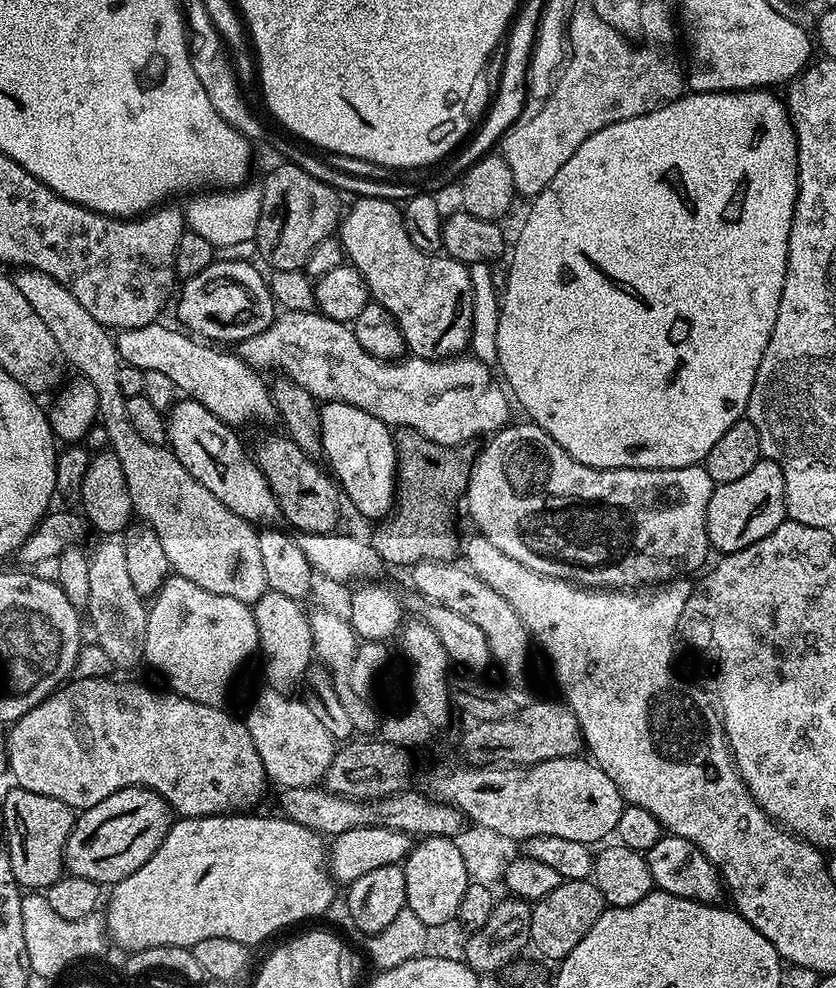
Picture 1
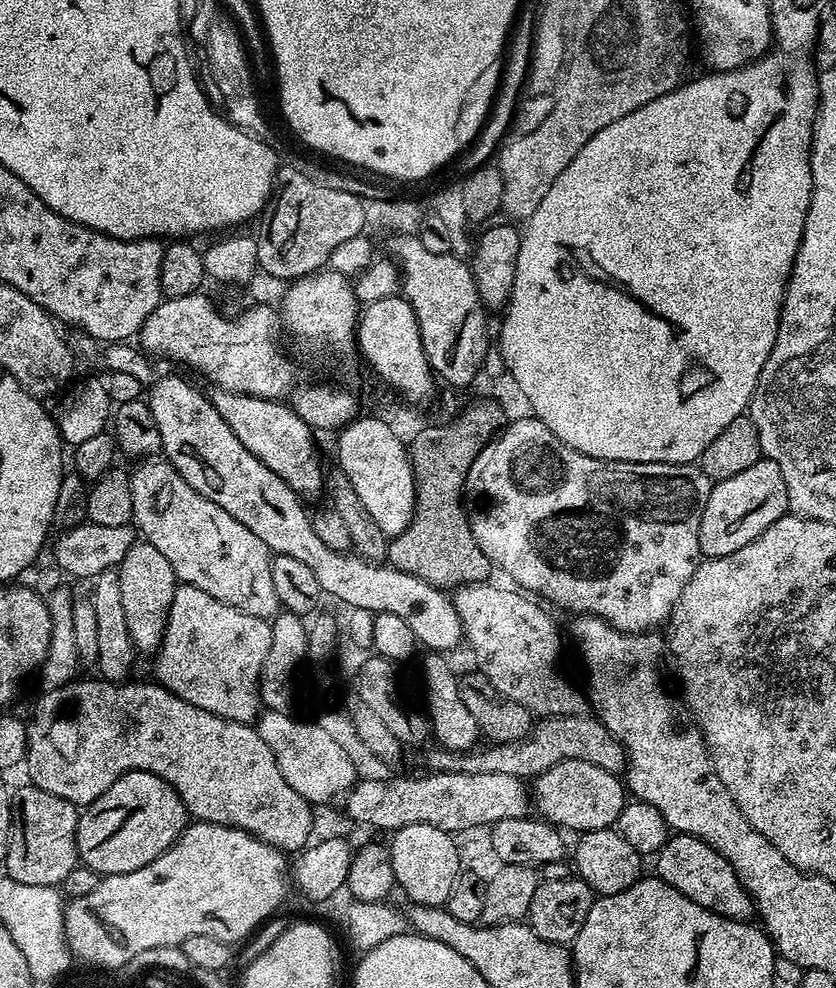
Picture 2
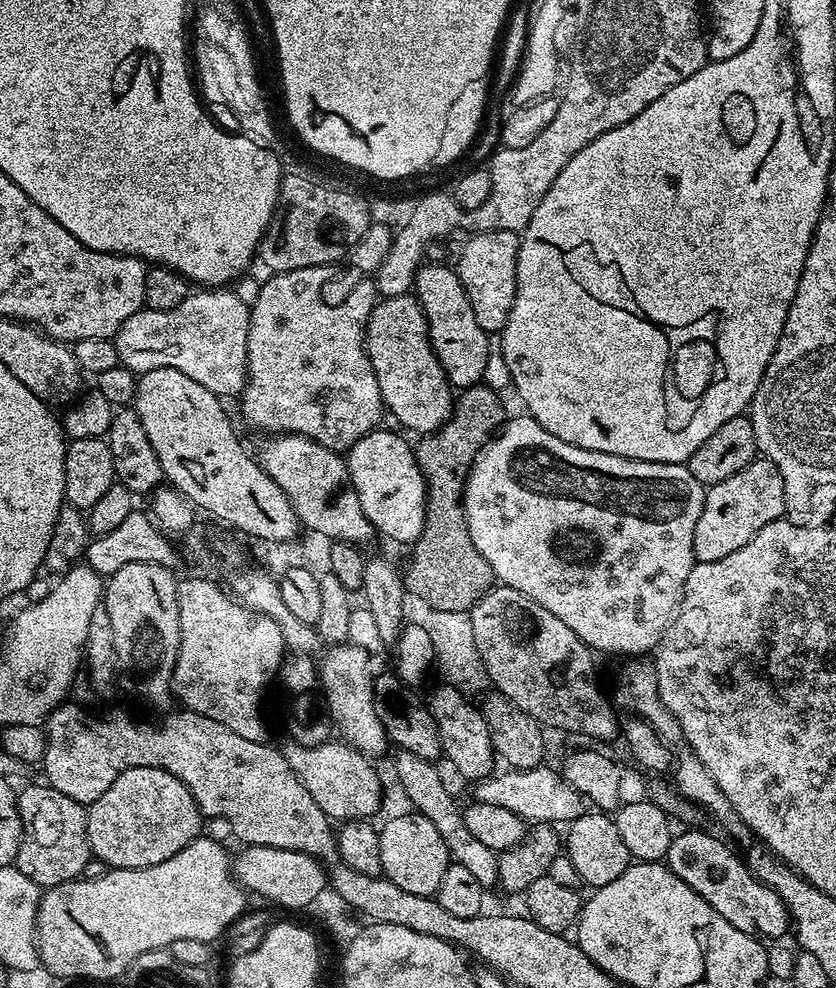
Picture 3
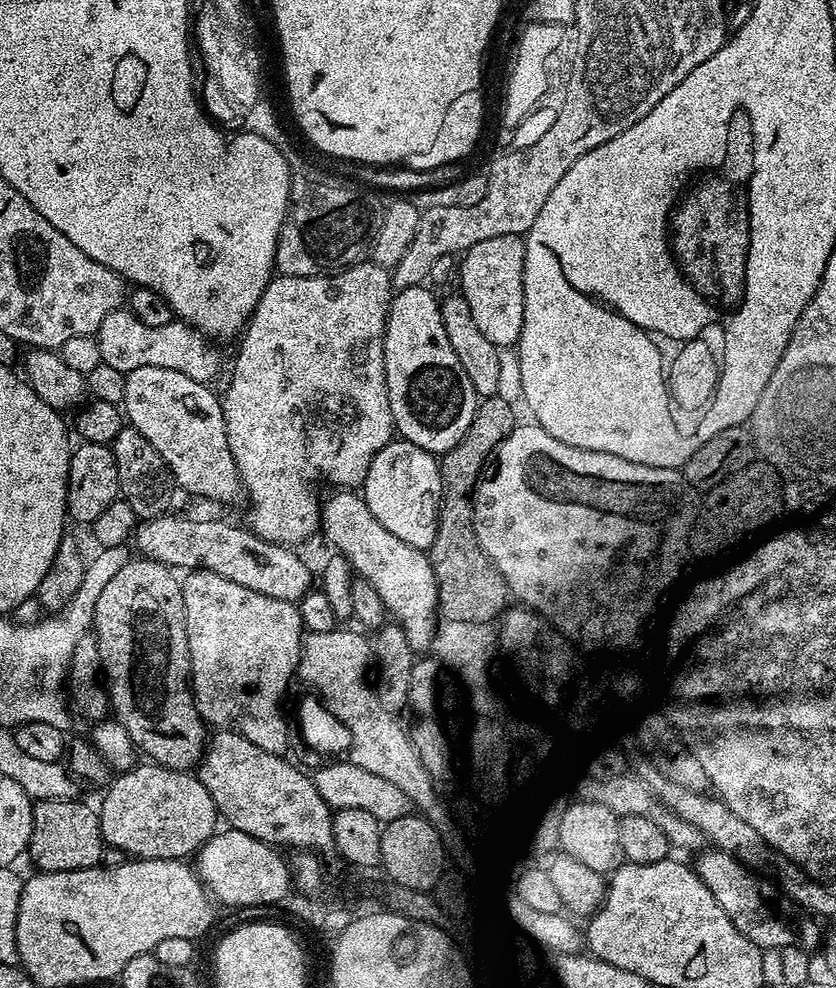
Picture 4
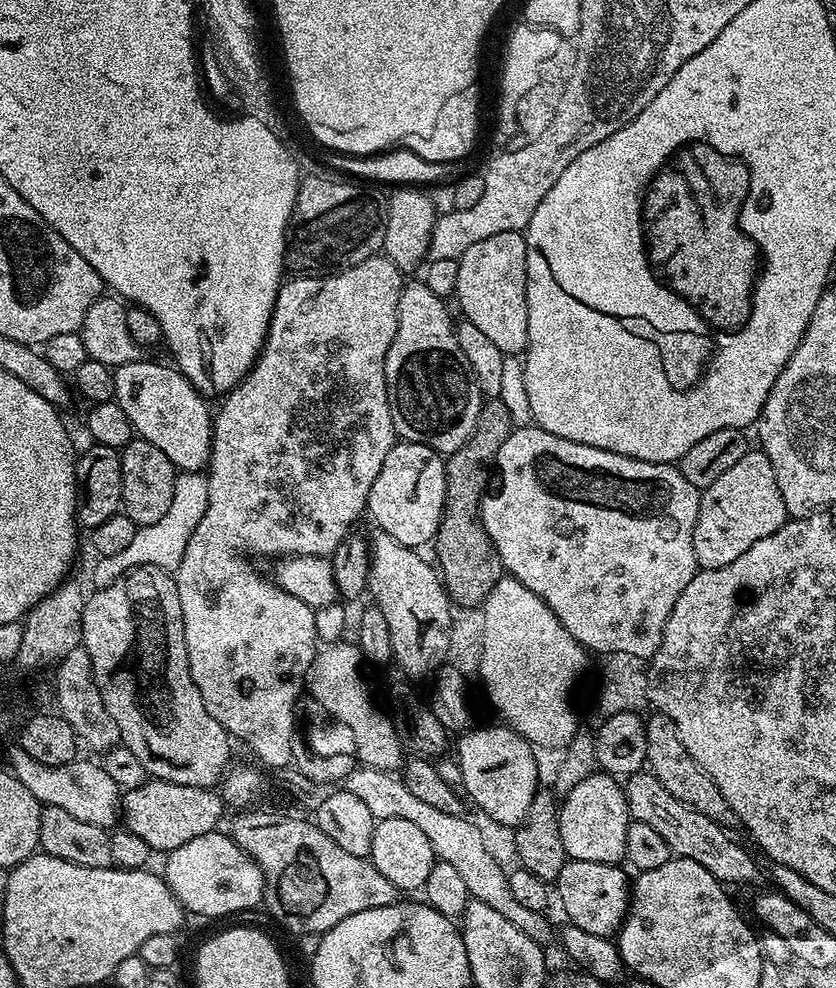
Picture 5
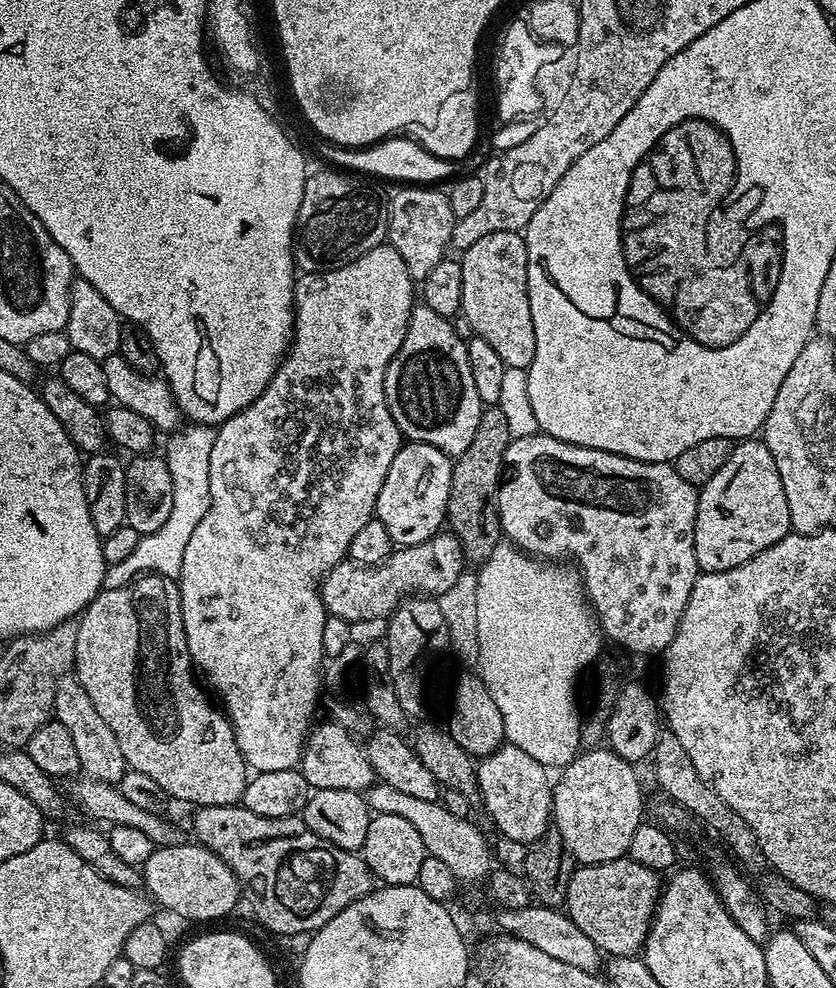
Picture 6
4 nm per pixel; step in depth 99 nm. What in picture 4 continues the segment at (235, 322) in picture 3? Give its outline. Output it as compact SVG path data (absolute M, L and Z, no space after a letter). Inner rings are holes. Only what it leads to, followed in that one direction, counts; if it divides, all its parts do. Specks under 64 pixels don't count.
M121 306L102 318L102 324L94 335L101 364L114 366L114 370L122 370L124 373L138 370L138 366L162 366L178 370L199 384L208 384L220 372L220 356L208 345L211 343L192 325L185 324L179 318L166 322L166 326L146 326L146 322L138 322L133 312Z

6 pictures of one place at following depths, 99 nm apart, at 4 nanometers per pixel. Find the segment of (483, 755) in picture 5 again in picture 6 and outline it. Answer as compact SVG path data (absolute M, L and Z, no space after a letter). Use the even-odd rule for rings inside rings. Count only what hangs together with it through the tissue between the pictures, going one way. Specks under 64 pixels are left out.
M507 742L496 752L483 757L476 764L477 782L482 807L488 811L496 828L516 844L532 846L550 831L552 819L553 781L548 781L549 769L530 758L518 746Z

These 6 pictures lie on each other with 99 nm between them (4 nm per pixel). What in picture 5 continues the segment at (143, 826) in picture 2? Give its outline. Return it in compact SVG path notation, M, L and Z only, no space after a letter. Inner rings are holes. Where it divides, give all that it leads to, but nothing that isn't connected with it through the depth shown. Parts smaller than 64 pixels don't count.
M149 779L140 787L127 790L121 799L121 815L127 831L144 840L158 852L169 852L200 834L215 831L226 811L223 797L213 789L178 786L165 780Z

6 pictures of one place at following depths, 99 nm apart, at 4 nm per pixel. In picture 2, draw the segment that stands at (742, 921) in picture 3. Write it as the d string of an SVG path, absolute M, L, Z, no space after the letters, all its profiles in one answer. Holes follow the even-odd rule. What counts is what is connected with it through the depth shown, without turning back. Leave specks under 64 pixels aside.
M675 833L657 852L654 868L657 876L685 894L698 906L717 913L731 920L747 921L754 912L754 905L749 894L738 882L737 875L730 862L718 854L716 848L702 842L697 836Z

